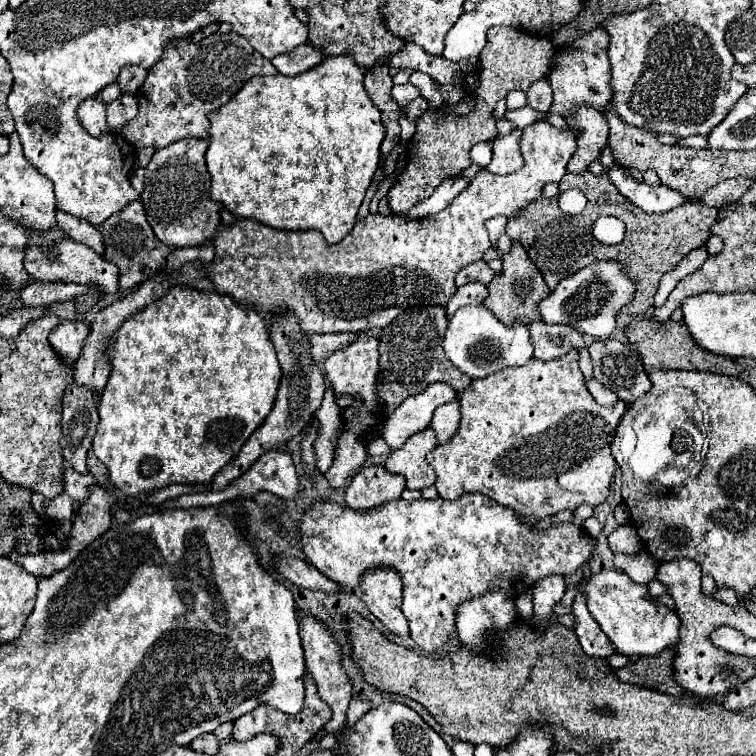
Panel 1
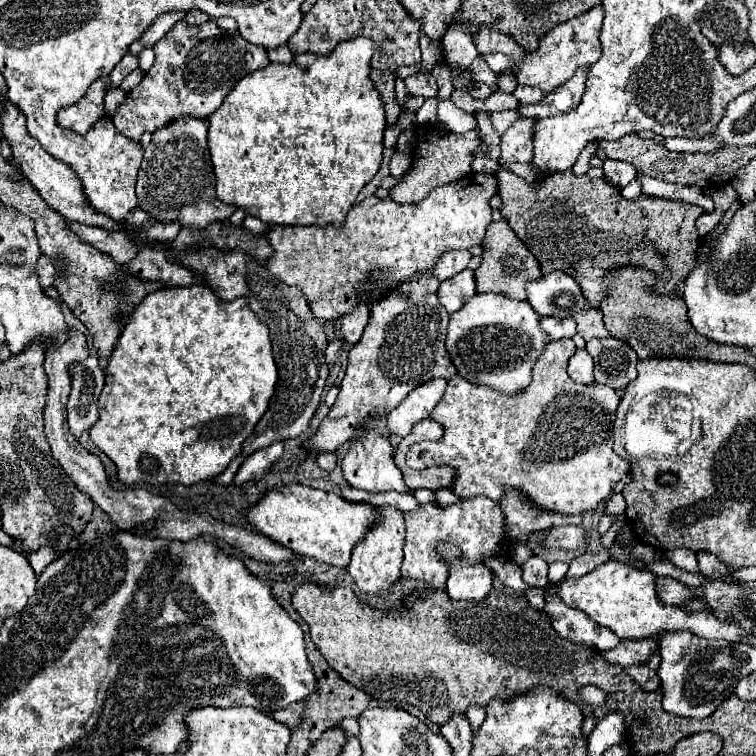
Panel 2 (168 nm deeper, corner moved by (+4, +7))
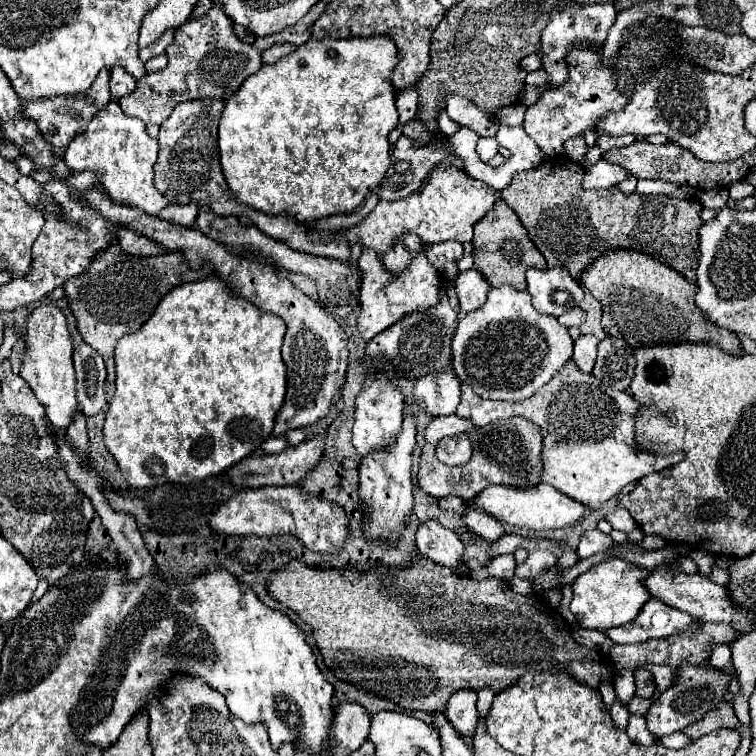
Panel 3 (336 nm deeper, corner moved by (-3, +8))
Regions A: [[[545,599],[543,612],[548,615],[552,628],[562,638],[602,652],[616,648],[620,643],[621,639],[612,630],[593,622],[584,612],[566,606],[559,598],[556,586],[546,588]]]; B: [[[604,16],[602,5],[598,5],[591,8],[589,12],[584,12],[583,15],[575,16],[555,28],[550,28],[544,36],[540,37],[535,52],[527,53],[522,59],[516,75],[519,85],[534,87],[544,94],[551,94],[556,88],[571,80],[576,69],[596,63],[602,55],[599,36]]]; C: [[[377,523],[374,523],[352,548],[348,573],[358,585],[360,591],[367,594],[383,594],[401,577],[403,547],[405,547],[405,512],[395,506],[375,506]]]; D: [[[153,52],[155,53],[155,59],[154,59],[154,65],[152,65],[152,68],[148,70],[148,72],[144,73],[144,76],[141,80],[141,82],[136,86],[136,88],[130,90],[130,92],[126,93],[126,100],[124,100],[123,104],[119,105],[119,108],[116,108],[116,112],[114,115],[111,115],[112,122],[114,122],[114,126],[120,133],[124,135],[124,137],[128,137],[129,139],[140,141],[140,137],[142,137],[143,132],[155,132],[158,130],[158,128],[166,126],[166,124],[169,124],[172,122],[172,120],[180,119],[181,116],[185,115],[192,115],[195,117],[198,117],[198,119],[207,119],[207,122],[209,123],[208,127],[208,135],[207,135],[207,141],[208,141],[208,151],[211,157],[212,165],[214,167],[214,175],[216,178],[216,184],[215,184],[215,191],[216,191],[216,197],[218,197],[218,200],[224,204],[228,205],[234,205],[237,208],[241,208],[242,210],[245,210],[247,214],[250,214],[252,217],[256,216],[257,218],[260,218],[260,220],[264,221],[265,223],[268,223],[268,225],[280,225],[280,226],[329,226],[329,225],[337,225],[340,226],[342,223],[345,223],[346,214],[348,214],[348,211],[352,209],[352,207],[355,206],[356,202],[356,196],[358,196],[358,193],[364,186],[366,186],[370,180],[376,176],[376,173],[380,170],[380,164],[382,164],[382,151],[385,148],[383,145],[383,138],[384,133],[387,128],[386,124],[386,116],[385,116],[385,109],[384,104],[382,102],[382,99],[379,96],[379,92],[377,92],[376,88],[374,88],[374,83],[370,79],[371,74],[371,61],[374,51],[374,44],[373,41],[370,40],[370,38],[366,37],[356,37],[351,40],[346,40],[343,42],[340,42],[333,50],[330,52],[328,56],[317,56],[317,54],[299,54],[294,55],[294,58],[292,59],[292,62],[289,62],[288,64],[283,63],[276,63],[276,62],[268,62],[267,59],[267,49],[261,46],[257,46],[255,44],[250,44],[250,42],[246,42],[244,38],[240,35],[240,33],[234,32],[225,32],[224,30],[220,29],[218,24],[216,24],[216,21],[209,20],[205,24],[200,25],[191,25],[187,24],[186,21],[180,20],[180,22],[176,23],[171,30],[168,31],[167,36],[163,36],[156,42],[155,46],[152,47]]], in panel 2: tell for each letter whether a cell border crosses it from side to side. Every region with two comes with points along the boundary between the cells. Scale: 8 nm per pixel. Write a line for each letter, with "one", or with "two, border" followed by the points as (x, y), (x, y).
A: one
B: one
C: one
D: two, border (268, 62), (265, 67), (247, 73), (227, 93), (220, 105), (206, 118)

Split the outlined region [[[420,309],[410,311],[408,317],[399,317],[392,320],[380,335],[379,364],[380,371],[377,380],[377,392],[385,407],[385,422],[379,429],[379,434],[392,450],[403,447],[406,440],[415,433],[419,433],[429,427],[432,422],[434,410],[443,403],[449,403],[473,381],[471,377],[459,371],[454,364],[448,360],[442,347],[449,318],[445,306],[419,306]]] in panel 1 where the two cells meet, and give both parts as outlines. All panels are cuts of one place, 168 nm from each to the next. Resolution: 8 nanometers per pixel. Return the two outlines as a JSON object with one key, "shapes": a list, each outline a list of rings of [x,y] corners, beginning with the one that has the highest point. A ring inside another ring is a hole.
{"shapes":[[[[432,305],[419,306],[419,308],[416,311],[410,311],[408,317],[397,316],[382,330],[382,335],[379,338],[380,371],[377,380],[377,392],[383,407],[385,407],[385,414],[390,414],[407,397],[419,394],[432,383],[443,382],[460,392],[473,381],[471,377],[459,371],[444,354],[442,344],[449,324],[445,306]]],[[[432,383],[419,394],[407,397],[396,409],[387,414],[379,434],[392,450],[399,449],[411,435],[429,427],[437,407],[449,403],[456,396],[457,391],[448,384]]]]}

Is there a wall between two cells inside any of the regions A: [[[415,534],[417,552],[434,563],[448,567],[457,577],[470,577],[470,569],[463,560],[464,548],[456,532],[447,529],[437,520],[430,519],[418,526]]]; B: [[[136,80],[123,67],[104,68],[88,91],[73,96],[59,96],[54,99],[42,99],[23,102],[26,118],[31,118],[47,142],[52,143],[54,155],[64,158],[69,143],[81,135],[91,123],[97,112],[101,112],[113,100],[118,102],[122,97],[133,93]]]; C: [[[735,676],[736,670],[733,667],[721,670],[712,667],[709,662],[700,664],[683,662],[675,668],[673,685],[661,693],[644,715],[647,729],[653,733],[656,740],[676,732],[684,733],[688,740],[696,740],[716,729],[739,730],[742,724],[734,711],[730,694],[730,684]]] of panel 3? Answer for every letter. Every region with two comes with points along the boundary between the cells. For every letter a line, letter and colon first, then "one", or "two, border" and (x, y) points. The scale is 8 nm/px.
A: one
B: two, border (110, 70), (109, 93), (112, 99)
C: two, border (730, 699), (724, 699), (695, 723), (687, 725), (682, 731)

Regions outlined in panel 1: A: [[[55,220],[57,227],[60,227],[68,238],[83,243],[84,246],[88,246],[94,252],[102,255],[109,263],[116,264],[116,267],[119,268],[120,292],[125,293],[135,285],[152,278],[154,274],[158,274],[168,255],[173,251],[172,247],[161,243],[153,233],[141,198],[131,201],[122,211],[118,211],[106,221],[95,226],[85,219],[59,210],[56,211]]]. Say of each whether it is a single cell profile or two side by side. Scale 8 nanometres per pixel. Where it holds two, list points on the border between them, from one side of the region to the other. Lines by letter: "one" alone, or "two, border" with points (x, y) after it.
A: two, border (95, 226), (103, 241), (102, 255)

